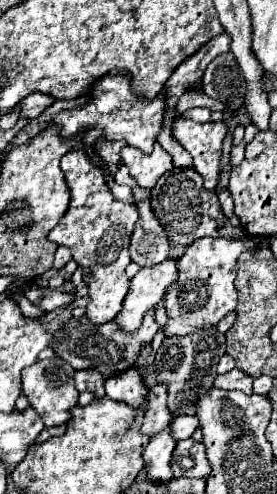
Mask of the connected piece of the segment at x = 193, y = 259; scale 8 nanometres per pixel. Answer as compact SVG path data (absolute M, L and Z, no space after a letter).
M199 238L195 240L191 246L187 246L185 254L181 258L177 258L177 272L179 278L171 284L171 290L167 290L165 294L165 310L167 310L167 324L163 326L163 332L167 338L173 336L187 336L193 334L199 328L207 328L207 326L217 326L229 312L235 310L237 306L237 290L233 286L235 274L237 274L237 258L243 250L251 250L259 246L259 240L227 240L227 238Z

